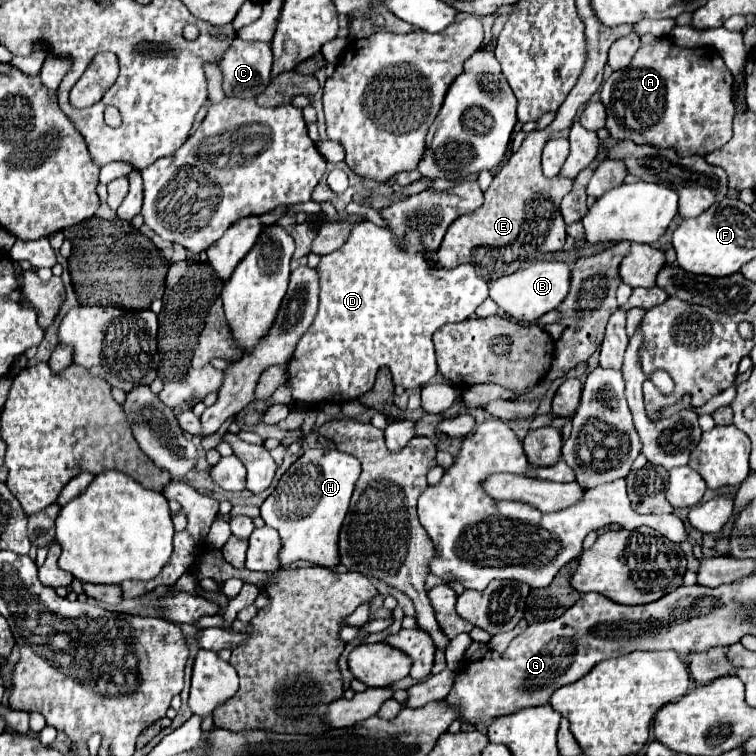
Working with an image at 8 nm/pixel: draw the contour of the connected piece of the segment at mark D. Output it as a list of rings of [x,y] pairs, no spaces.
[[[359,222],[357,226],[353,226],[353,234],[349,234],[345,246],[341,246],[339,250],[335,250],[333,254],[327,254],[319,260],[319,284],[321,284],[321,292],[319,292],[319,312],[311,324],[311,328],[303,334],[303,338],[299,340],[295,352],[293,352],[293,360],[289,362],[289,386],[293,388],[293,400],[295,402],[303,402],[303,404],[325,404],[325,402],[333,402],[333,404],[343,404],[349,400],[359,398],[361,394],[369,392],[375,384],[375,374],[381,366],[391,368],[393,374],[393,382],[397,386],[403,386],[405,390],[409,388],[421,388],[425,386],[435,374],[437,374],[437,362],[435,362],[435,350],[433,350],[433,342],[431,336],[435,330],[439,330],[443,324],[449,322],[461,322],[473,316],[475,308],[487,298],[487,282],[483,278],[479,278],[473,270],[473,266],[469,264],[461,264],[453,270],[443,270],[437,266],[431,266],[429,262],[425,262],[421,256],[417,254],[407,254],[403,250],[399,250],[399,242],[395,240],[395,236],[381,226],[375,226],[371,222]]]

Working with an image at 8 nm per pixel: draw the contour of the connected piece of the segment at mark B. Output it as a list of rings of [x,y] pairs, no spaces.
[[[533,262],[525,270],[517,270],[509,276],[503,276],[489,284],[489,296],[503,308],[509,316],[521,322],[535,322],[543,314],[559,308],[569,292],[571,268],[565,262]]]

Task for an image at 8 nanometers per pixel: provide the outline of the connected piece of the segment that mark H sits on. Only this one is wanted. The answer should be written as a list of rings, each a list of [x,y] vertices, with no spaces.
[[[311,448],[281,476],[273,494],[261,504],[261,518],[269,528],[275,528],[283,540],[280,567],[298,560],[329,570],[339,566],[337,538],[359,474],[361,466],[357,458],[335,448]]]

